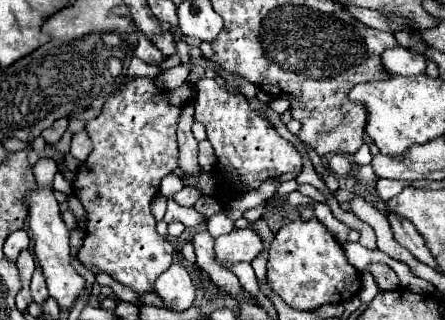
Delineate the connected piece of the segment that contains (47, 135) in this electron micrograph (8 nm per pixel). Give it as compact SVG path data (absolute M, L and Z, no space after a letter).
M61 117L61 119L57 119L49 129L43 131L43 139L45 139L47 143L57 143L57 141L61 139L61 135L65 133L65 129L67 129L67 117Z

